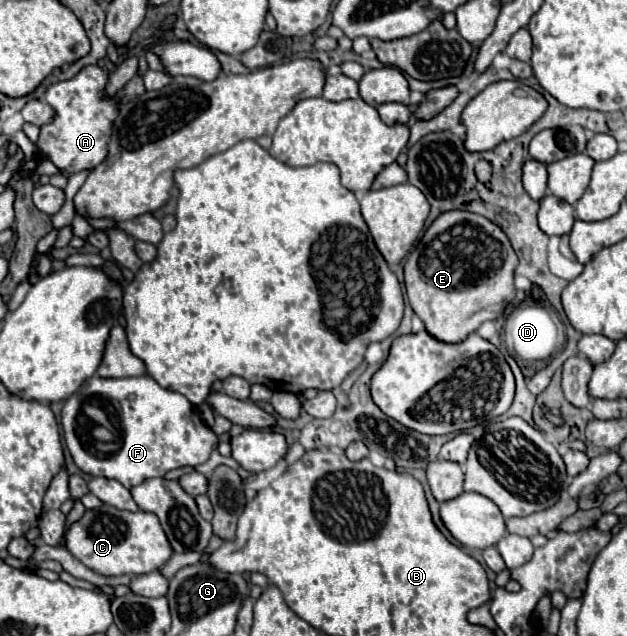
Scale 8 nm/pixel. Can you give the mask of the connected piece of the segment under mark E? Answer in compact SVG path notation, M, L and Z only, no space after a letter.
M467 210L443 212L407 256L407 300L431 336L455 344L465 340L485 320L497 320L503 314L493 312L493 308L509 304L515 298L515 266L517 254L497 224Z

